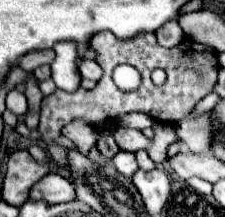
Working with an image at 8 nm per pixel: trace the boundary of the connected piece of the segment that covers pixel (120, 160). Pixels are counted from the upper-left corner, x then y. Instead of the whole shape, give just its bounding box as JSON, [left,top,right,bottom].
[114,152,138,176]

